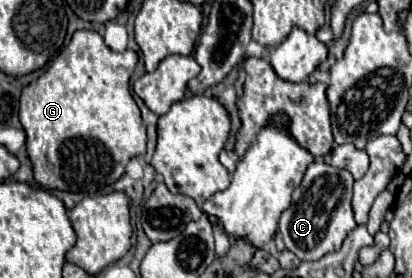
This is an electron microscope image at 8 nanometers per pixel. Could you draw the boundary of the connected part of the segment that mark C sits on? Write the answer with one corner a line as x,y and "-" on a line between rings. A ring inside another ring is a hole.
323,160
313,162
303,182
293,192
291,206
279,218
279,234
287,246
301,262
315,262
331,252
341,250
345,238
357,226
351,212
351,194
353,194
353,176
349,172
333,168

